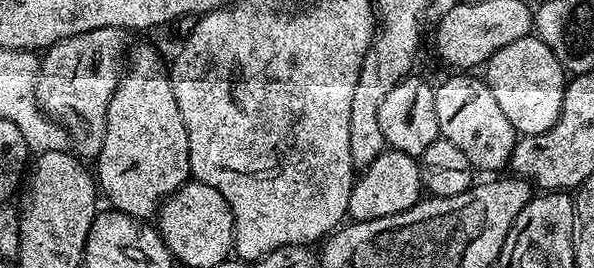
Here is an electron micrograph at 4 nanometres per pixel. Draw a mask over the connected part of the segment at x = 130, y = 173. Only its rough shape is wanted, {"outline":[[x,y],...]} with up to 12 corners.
{"outline":[[127,52],[94,171],[147,220],[189,182],[166,63]]}

